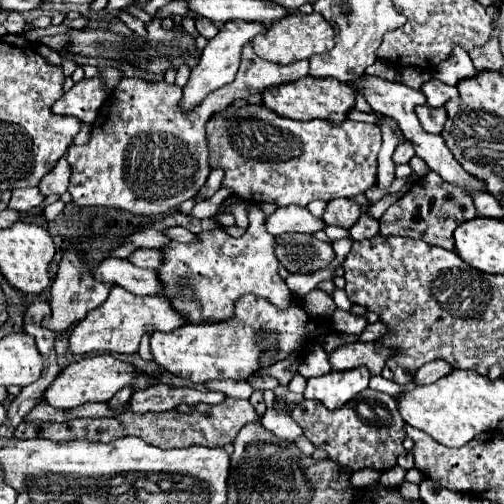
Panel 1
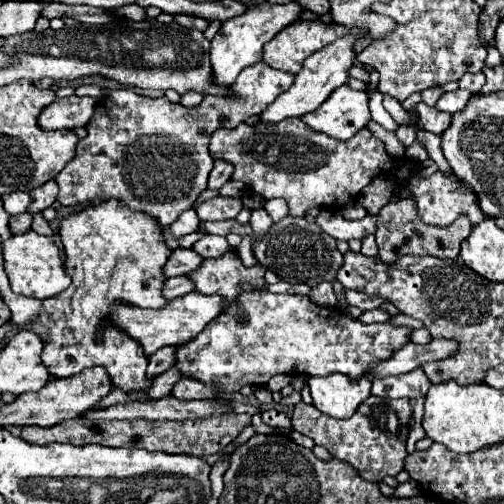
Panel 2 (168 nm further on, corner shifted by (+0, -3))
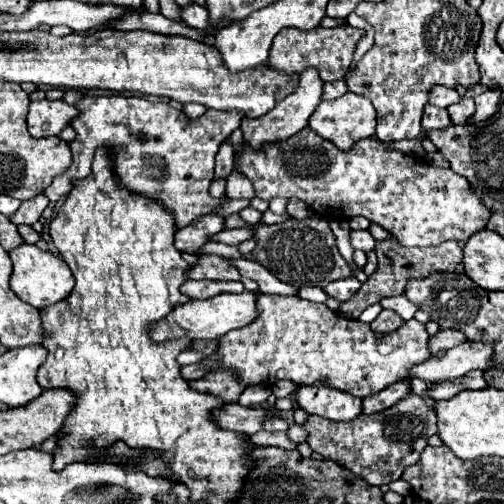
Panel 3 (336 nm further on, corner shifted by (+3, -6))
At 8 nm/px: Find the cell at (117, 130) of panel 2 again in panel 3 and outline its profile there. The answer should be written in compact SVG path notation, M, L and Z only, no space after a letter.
M84 96L76 108L80 108L80 116L72 120L76 140L70 142L74 166L54 178L44 190L50 202L68 196L76 180L90 176L96 148L108 148L118 186L168 208L174 214L176 228L184 228L198 216L214 212L214 208L226 200L210 198L208 186L214 178L214 156L220 144L240 126L244 118L242 112L210 108L192 120L166 102L148 102L138 96Z

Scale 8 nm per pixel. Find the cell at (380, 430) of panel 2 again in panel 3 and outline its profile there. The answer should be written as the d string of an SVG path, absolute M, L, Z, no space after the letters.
M410 394L380 414L360 414L350 422L334 422L322 416L308 416L304 430L308 432L306 444L314 452L352 470L368 484L382 486L398 480L406 466L418 462L420 452L426 448L426 438L436 434L436 416L432 404L428 406L420 396Z

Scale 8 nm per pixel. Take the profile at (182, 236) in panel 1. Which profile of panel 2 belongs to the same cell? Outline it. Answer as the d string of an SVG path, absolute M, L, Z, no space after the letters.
M205 235L201 241L197 241L193 245L193 251L197 251L201 257L205 259L215 259L215 257L221 257L225 255L225 251L231 251L229 243L225 237L217 237L217 235Z

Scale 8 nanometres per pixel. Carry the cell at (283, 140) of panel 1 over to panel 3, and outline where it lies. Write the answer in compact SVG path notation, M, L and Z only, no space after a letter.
M292 136L284 142L266 144L260 150L244 144L242 152L234 158L236 172L244 174L256 190L256 196L262 200L272 200L276 196L292 200L298 198L306 202L318 216L324 218L352 218L364 216L370 222L380 224L384 230L394 234L402 246L436 246L446 240L466 242L472 234L486 228L490 210L480 204L480 198L470 188L468 180L460 174L454 174L450 168L434 168L424 158L406 156L396 150L388 150L376 138L364 138L356 142L350 150L338 150L332 142L320 140L308 144L300 136Z

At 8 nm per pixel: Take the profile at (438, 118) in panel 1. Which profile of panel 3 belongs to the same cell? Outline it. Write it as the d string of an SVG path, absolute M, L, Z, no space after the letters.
M426 104L424 116L422 116L422 130L424 132L438 130L438 128L448 128L450 124L452 124L450 116L448 116L448 112L444 108L436 108L436 106Z

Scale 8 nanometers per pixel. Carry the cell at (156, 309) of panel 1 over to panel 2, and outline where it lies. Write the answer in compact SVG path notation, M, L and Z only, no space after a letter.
M187 293L183 297L177 297L165 305L165 309L141 309L141 307L129 307L129 305L117 305L113 309L111 321L113 325L121 327L127 335L137 339L147 355L153 355L165 345L185 345L193 337L197 337L209 321L219 317L227 305L235 303L237 299L229 301L219 295L201 295L201 293Z

